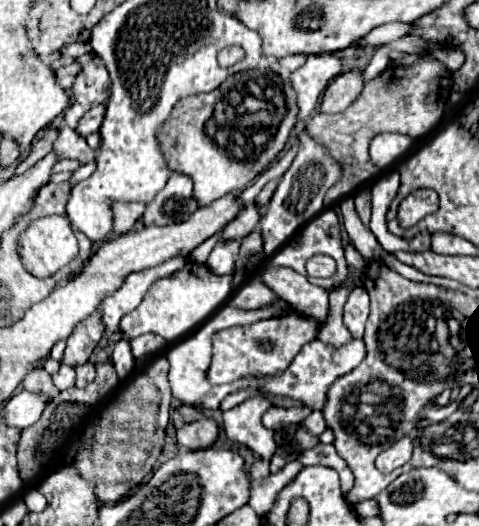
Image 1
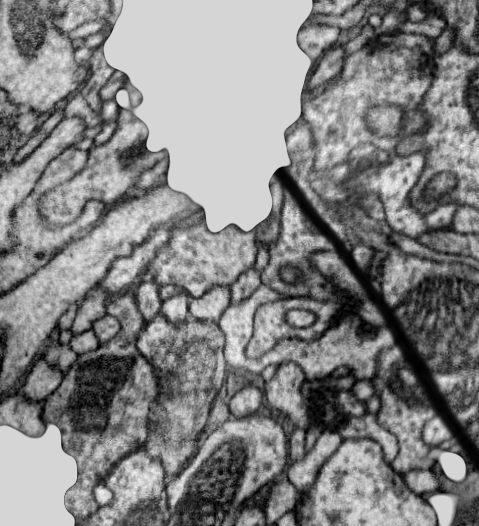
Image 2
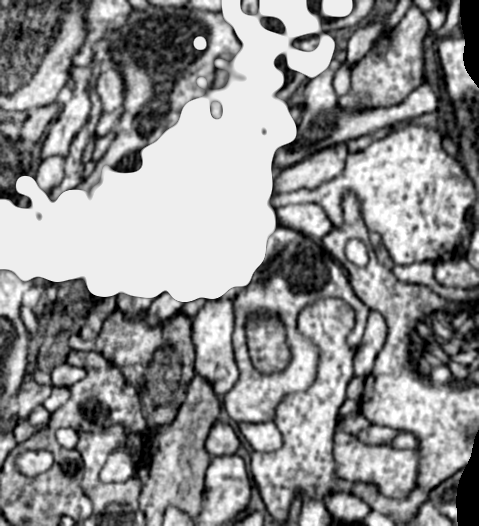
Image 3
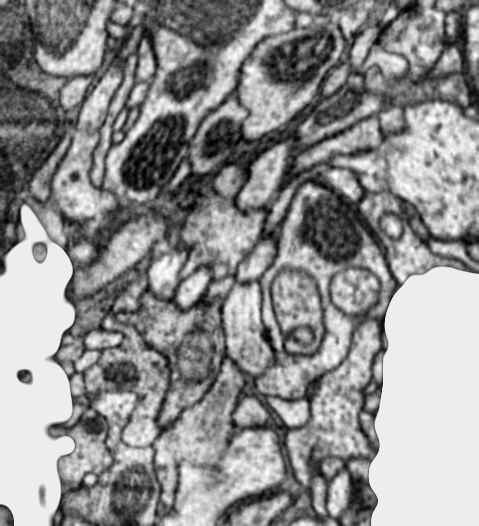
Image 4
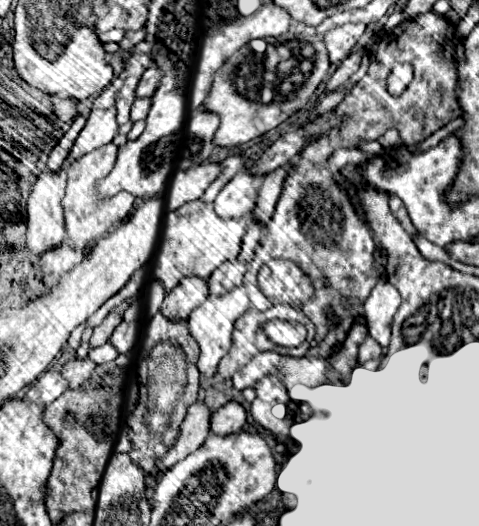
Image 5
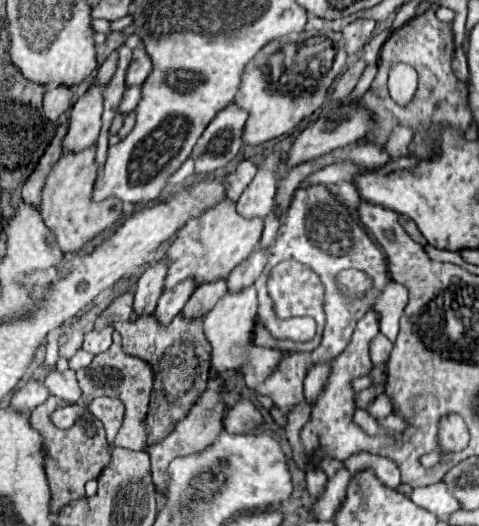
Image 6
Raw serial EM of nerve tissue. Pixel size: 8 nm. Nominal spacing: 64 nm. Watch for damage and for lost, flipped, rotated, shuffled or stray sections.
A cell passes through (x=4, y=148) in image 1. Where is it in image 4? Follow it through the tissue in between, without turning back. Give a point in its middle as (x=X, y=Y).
(x=72, y=94)

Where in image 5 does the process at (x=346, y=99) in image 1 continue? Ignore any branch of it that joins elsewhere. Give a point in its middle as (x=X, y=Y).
(x=347, y=69)

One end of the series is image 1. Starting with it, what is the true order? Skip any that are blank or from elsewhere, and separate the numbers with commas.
1, 2, 5, 6, 4, 3

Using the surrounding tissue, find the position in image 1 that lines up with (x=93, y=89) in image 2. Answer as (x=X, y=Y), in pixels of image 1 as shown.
(x=81, y=117)

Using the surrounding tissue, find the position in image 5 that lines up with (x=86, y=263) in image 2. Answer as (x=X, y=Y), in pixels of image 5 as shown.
(x=113, y=262)

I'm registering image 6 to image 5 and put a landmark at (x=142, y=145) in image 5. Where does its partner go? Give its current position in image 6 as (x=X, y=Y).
(x=130, y=146)

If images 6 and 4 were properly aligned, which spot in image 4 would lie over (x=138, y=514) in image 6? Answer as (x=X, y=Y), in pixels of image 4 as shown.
(x=138, y=511)

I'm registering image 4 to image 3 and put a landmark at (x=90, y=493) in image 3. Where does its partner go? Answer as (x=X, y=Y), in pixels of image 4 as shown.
(x=112, y=451)

